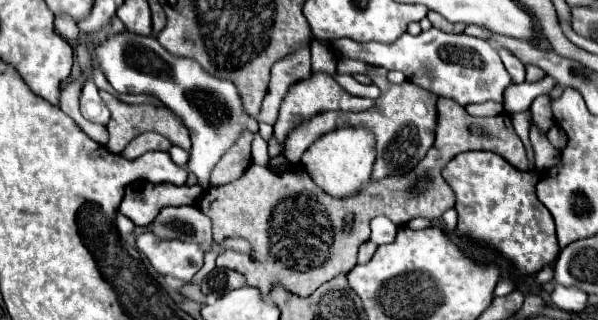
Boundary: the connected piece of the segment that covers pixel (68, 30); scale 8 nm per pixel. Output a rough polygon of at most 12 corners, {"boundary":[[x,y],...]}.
{"boundary":[[56,17],[56,31],[64,39],[76,39],[80,29],[70,17]]}

